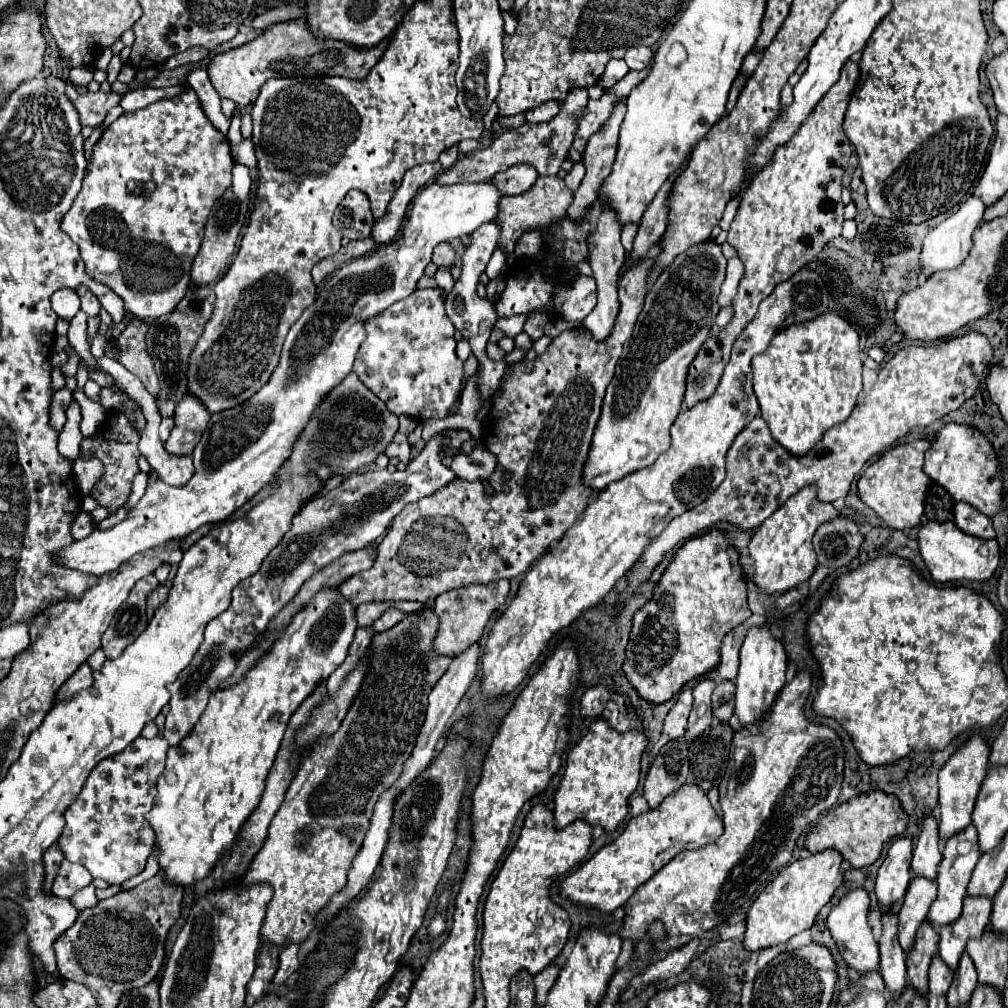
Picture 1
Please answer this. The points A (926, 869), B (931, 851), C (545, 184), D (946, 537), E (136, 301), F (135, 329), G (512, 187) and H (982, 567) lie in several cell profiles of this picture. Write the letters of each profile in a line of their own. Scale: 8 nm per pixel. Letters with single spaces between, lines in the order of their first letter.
A B
C
D H
E
F
G

